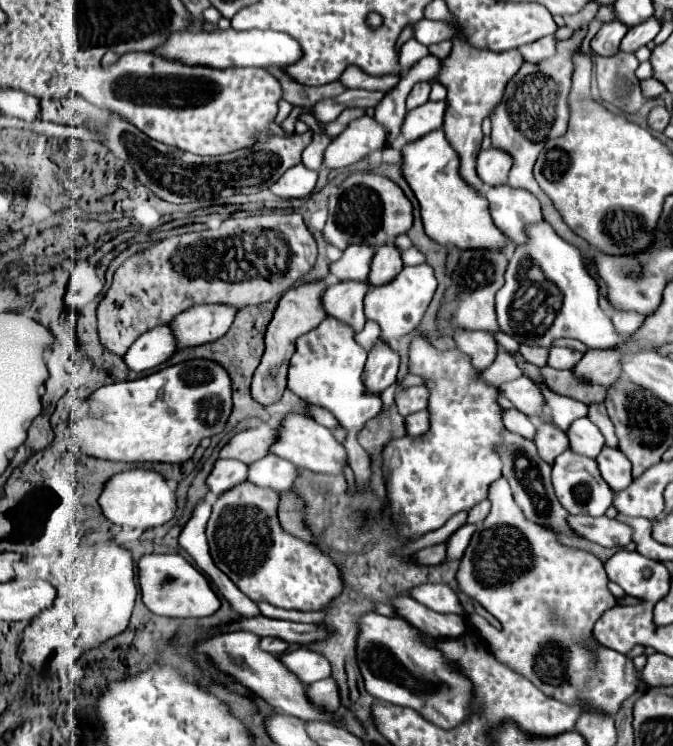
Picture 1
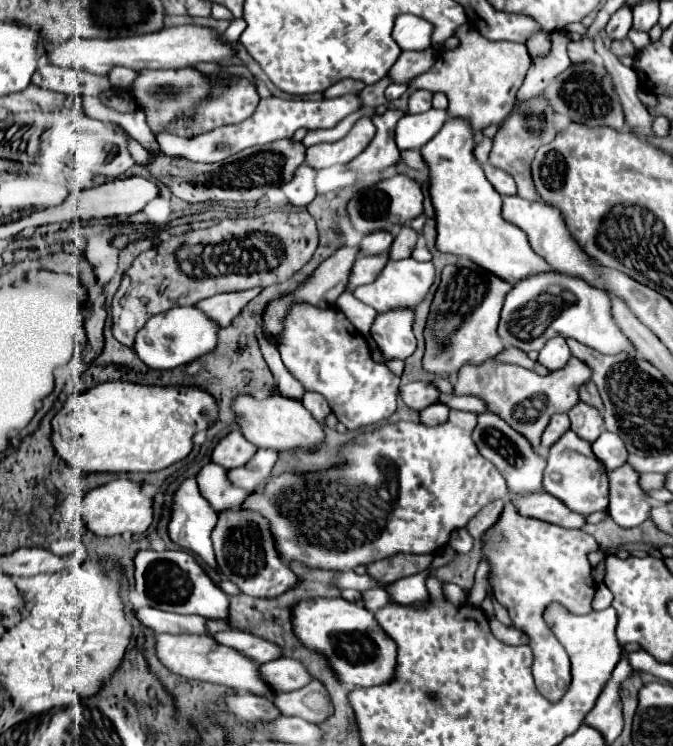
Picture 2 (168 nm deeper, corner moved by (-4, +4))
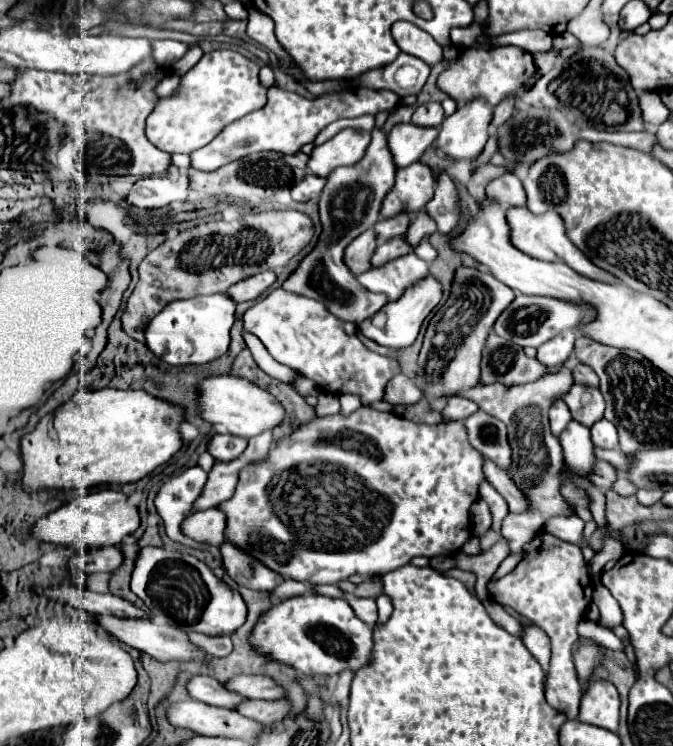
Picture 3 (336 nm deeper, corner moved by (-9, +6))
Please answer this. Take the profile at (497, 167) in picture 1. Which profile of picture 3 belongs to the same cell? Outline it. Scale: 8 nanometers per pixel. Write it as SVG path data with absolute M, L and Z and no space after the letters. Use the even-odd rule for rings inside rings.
M514 174L500 176L486 186L486 198L492 202L500 202L504 210L512 206L526 206L526 192L522 182Z

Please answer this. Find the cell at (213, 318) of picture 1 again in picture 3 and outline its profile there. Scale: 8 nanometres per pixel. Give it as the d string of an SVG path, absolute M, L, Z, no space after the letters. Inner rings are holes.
M260 272L258 276L250 276L248 280L240 280L238 284L234 284L228 294L236 300L236 302L246 302L252 298L258 298L262 292L266 292L272 284L276 282L276 274L272 272Z

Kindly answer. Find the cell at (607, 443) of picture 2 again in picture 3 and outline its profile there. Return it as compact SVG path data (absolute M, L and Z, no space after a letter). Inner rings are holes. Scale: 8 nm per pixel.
M606 418L598 420L592 428L592 442L594 446L600 446L600 448L618 448L618 432L614 428L614 424L610 424Z

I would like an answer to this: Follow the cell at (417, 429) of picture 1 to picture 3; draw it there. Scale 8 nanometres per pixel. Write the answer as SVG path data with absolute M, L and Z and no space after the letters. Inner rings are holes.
M456 396L456 398L448 400L448 406L444 408L442 416L446 416L448 420L464 420L470 414L474 414L476 410L478 410L476 402L468 400L468 398L462 398L462 396Z

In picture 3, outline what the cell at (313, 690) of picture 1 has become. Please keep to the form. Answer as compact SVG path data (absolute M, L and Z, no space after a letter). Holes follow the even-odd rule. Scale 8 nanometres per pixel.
M246 700L236 706L242 716L250 720L260 720L260 724L276 724L290 714L290 706L286 700Z

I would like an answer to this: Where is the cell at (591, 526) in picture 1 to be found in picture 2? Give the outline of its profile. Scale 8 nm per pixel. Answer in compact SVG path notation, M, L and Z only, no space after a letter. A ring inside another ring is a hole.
M509 492L509 498L517 506L519 514L539 518L563 528L583 528L587 524L587 516L573 514L573 510L567 510L563 502L559 502L551 494L513 494Z

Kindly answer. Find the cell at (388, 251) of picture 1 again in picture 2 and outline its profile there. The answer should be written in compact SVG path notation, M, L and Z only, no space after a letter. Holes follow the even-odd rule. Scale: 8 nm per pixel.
M403 226L399 230L399 234L395 236L391 248L389 248L389 260L409 258L411 252L413 252L413 248L415 248L415 242L417 242L417 234L409 226Z

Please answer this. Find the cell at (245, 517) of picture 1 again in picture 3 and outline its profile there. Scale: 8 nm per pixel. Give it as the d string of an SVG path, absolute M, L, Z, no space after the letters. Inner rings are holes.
M224 542L220 552L224 558L224 570L238 586L270 592L272 588L276 588L278 584L284 582L284 578L280 574L272 572L270 568L266 568L264 564L260 564L258 560L254 560L252 556L242 552L240 548L232 546L230 542Z

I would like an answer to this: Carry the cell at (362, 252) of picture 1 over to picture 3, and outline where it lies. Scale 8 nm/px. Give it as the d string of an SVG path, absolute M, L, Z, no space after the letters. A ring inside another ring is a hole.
M404 212L404 214L396 214L392 218L382 218L374 224L374 230L376 230L376 240L378 244L382 244L384 240L390 240L394 236L404 236L406 230L408 230L408 224L410 224L410 214Z

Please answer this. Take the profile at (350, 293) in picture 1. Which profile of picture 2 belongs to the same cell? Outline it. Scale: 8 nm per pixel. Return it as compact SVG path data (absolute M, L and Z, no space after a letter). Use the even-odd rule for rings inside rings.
M379 254L379 256L371 256L371 258L357 258L355 264L353 264L353 270L351 270L351 278L349 278L349 284L347 284L347 290L353 292L357 286L363 286L363 284L369 284L371 280L375 280L381 270L385 268L387 264L387 256L385 254Z

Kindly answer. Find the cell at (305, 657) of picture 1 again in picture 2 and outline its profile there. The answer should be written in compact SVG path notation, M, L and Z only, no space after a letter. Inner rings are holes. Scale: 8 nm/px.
M279 658L261 666L263 678L275 692L291 692L297 688L307 686L313 678L307 674L303 662L295 658Z

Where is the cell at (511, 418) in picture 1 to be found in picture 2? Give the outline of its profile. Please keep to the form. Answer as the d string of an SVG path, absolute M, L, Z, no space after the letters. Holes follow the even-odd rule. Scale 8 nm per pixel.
M441 394L438 402L447 405L451 409L465 410L481 414L487 410L486 403L473 396L457 396L453 394Z

